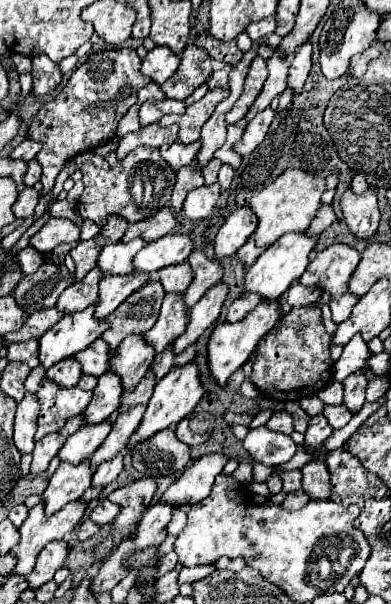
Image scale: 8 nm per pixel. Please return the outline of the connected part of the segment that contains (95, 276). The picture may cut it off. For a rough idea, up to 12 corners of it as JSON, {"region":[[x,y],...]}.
{"region":[[100,267],[72,283],[58,299],[62,313],[98,301]]}

